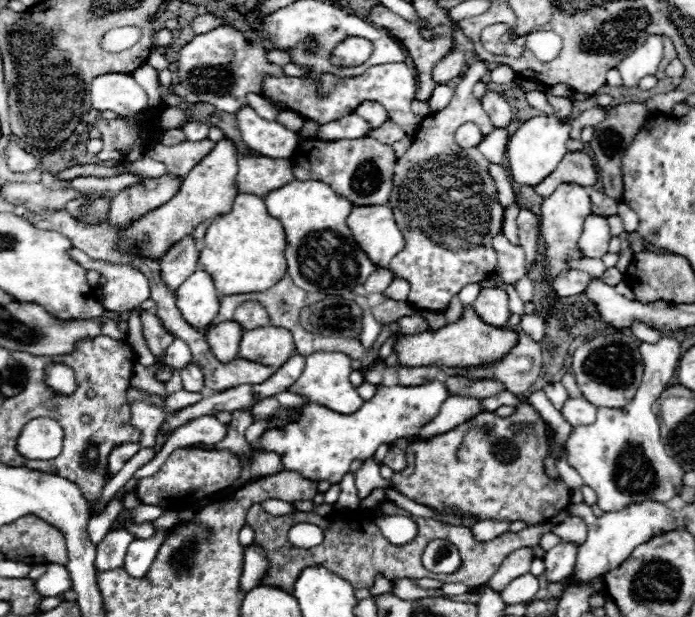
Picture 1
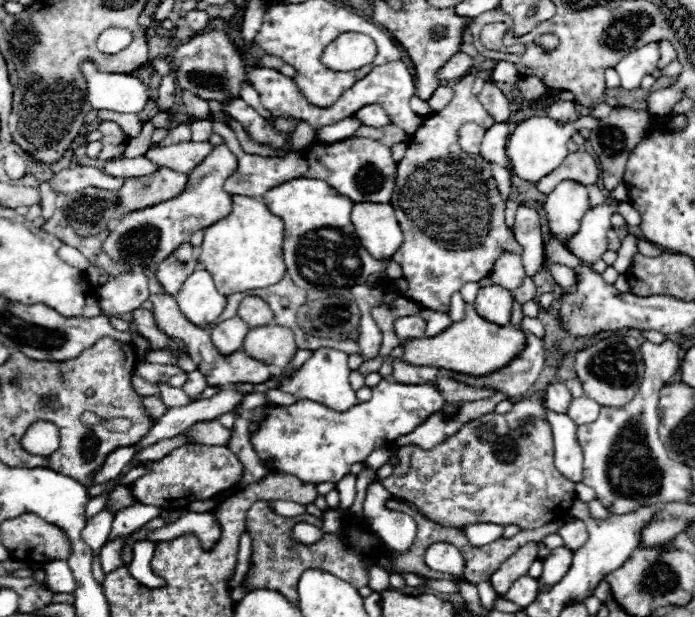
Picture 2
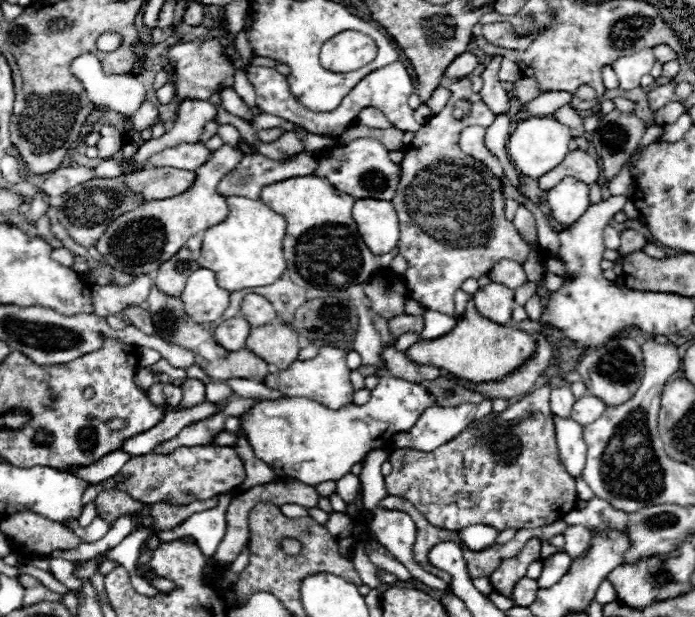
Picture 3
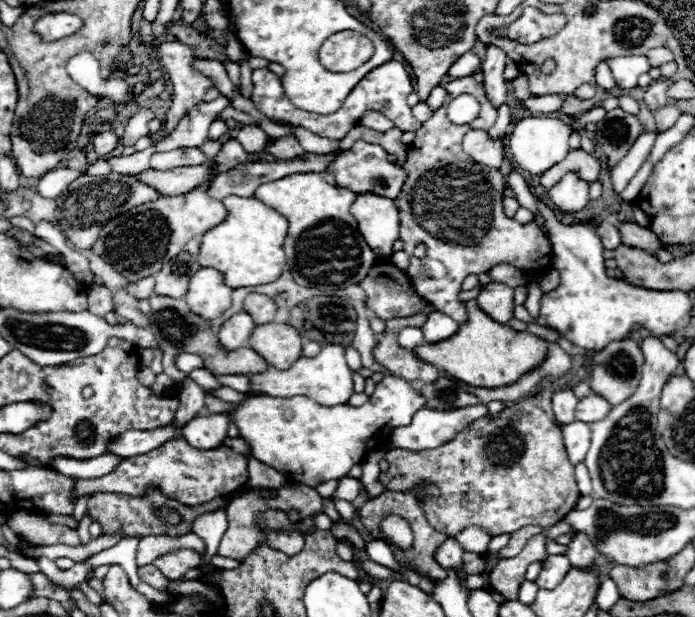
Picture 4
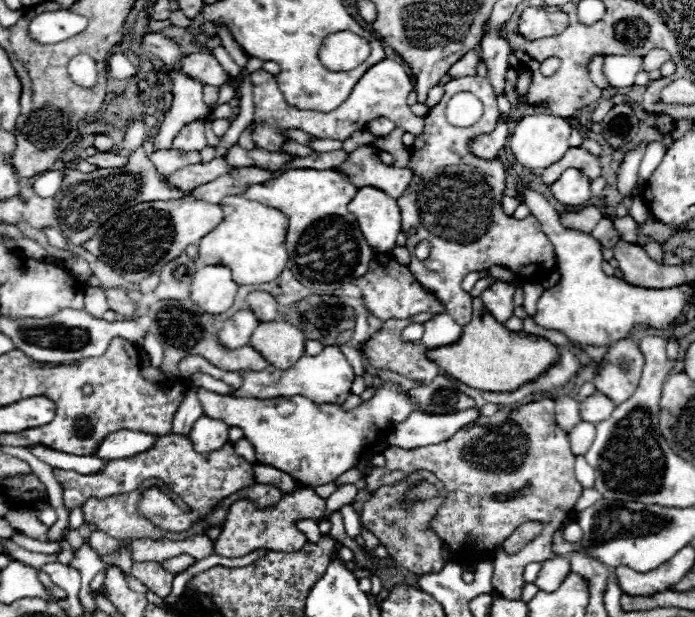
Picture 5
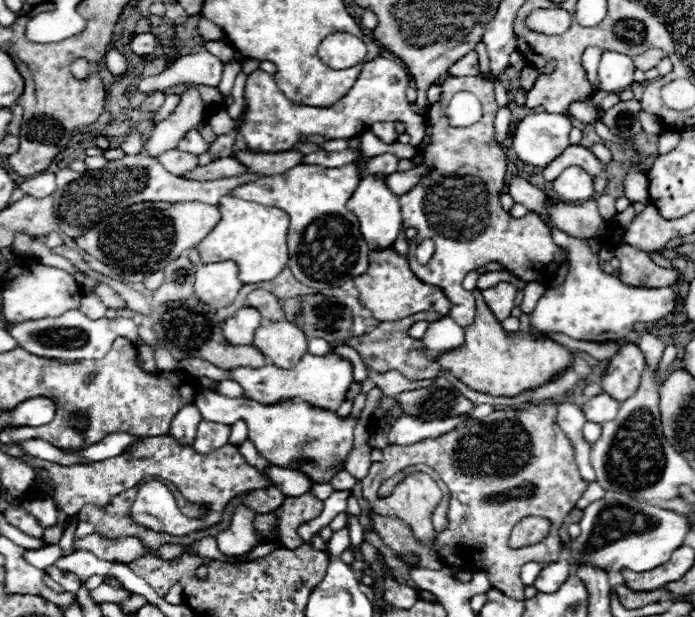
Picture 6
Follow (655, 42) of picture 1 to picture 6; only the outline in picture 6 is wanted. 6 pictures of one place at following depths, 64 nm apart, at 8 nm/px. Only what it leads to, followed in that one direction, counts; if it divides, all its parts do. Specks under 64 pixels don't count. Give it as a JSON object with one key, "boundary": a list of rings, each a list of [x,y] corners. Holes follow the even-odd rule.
{"boundary":[[[602,52],[602,60],[598,66],[600,90],[626,90],[634,84],[634,60],[620,52]]]}

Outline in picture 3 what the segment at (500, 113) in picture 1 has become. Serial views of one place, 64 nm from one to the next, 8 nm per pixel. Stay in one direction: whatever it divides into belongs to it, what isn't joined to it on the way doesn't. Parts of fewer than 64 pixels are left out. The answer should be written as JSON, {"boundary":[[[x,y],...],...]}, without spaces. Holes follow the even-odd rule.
{"boundary":[[[494,56],[492,62],[488,64],[488,68],[484,70],[484,74],[482,74],[484,88],[480,90],[480,98],[486,100],[488,108],[492,108],[492,112],[508,114],[508,96],[506,96],[506,90],[500,86],[500,80],[498,80],[500,62],[502,62],[502,58]]]}

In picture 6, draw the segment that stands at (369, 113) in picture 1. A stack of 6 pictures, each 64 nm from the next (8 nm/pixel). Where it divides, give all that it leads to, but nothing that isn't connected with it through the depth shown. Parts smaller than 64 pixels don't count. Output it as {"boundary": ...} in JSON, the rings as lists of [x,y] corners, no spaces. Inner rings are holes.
{"boundary":[[[372,124],[370,132],[374,136],[378,136],[382,142],[386,144],[392,144],[396,140],[396,130],[394,130],[394,124]]]}

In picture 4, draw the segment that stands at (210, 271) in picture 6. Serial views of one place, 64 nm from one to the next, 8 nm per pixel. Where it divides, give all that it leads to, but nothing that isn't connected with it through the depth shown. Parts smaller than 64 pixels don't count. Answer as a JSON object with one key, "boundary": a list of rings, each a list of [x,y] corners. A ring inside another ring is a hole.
{"boundary":[[[200,268],[186,292],[188,306],[198,316],[204,316],[206,320],[218,318],[224,310],[232,304],[232,288],[228,288],[222,280],[222,274],[214,268]]]}

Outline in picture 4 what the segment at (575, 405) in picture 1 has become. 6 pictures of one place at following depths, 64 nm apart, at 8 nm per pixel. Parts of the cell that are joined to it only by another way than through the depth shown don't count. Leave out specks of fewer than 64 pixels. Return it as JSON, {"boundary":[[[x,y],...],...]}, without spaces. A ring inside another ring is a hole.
{"boundary":[[[590,394],[582,400],[578,400],[578,404],[576,404],[576,420],[586,422],[586,424],[602,420],[608,412],[610,412],[608,402],[596,394]]]}

